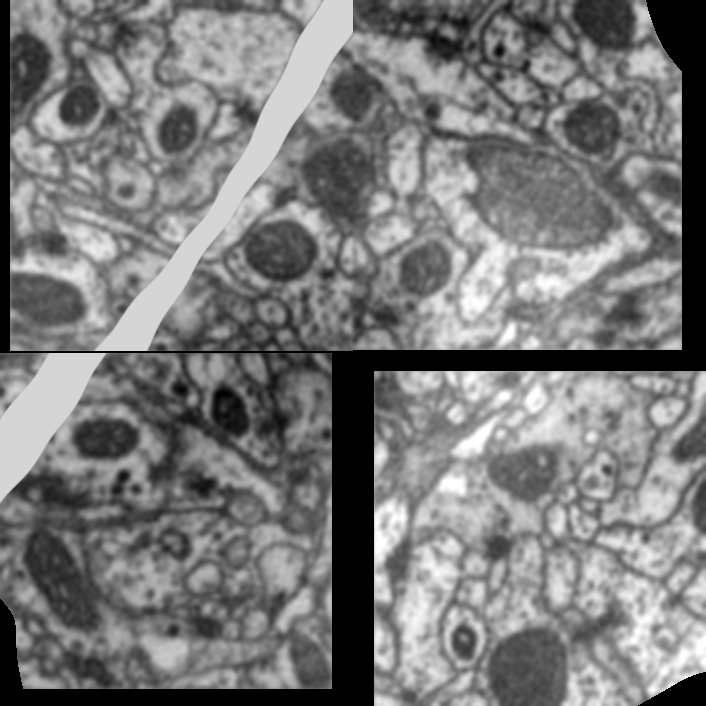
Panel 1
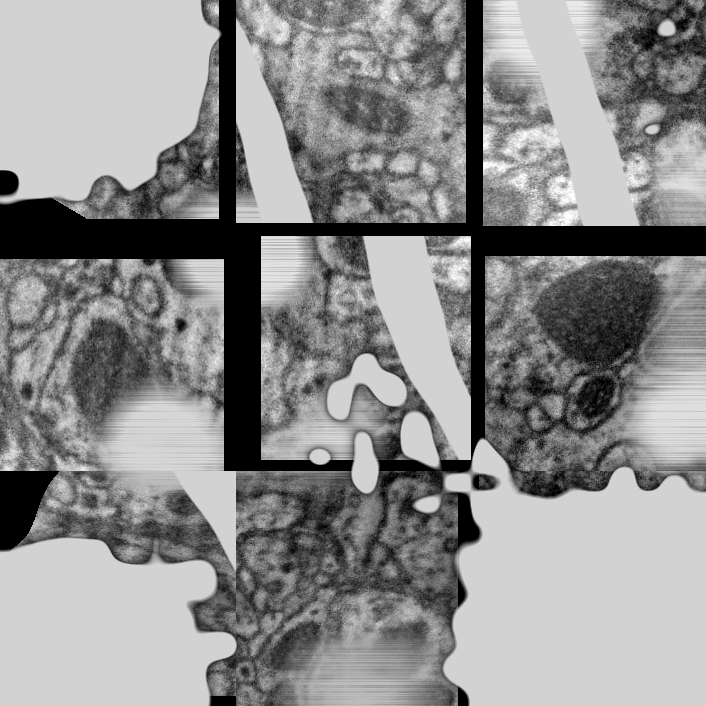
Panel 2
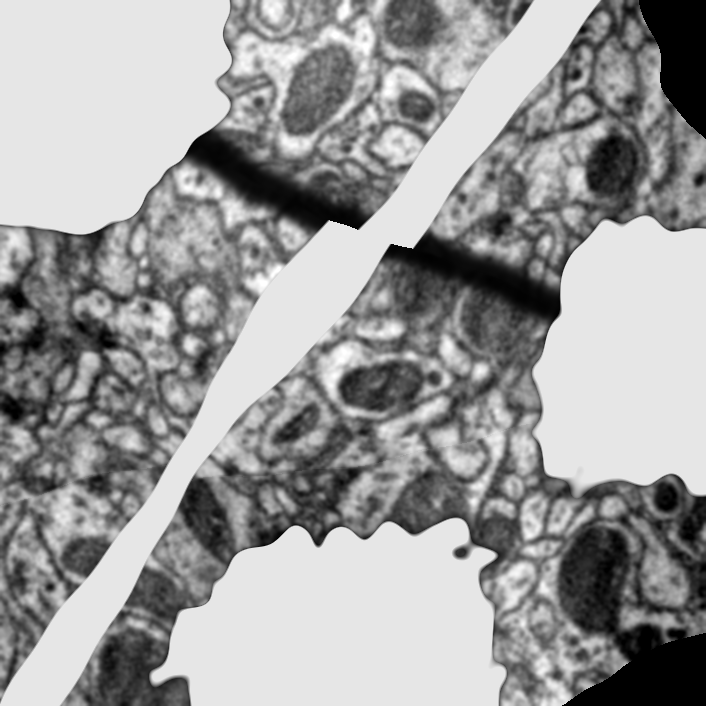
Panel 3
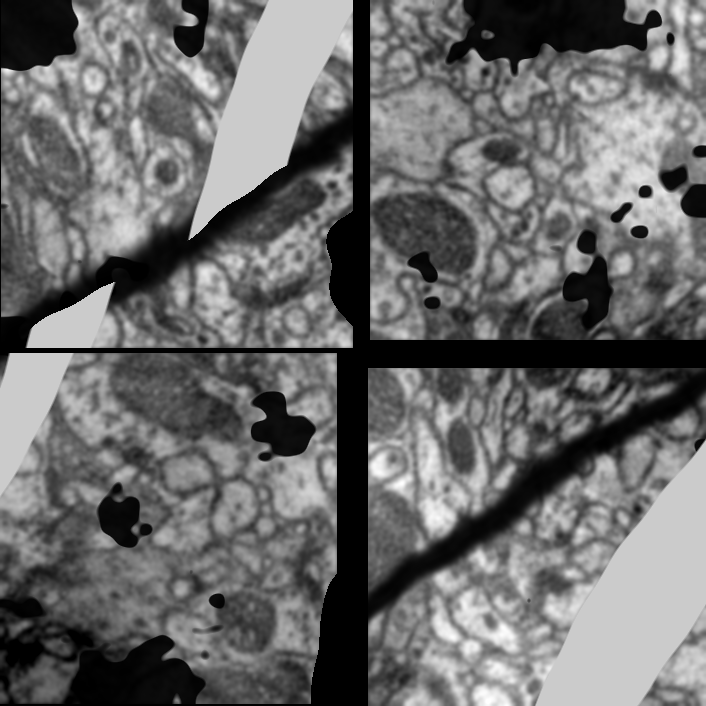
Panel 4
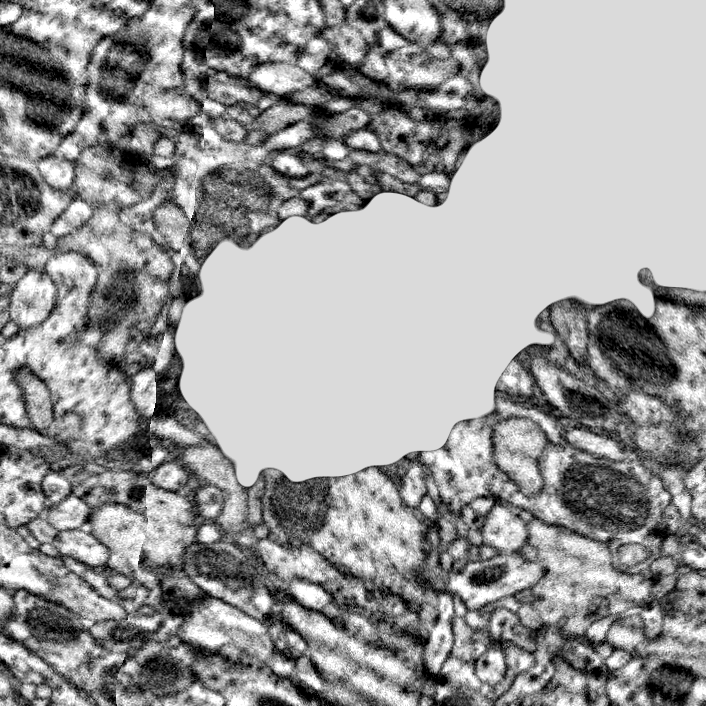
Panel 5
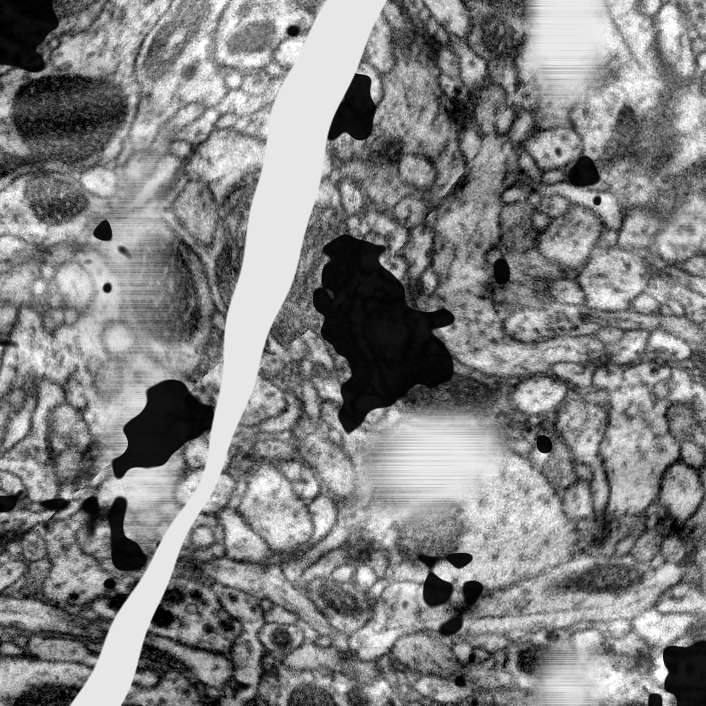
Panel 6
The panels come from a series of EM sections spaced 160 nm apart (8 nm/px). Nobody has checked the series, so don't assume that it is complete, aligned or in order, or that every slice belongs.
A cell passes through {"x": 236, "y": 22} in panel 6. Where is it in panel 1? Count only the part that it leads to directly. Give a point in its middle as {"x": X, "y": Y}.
{"x": 544, "y": 687}

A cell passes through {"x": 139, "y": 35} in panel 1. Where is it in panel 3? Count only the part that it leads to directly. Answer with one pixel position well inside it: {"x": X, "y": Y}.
{"x": 474, "y": 202}

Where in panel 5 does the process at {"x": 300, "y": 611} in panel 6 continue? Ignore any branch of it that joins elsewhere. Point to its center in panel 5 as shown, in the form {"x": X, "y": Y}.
{"x": 211, "y": 623}

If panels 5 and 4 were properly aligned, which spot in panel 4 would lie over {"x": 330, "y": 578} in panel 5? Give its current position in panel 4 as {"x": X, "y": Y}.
{"x": 663, "y": 112}

